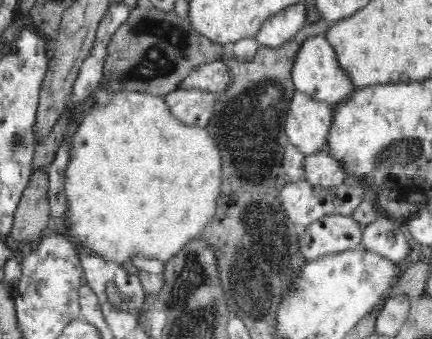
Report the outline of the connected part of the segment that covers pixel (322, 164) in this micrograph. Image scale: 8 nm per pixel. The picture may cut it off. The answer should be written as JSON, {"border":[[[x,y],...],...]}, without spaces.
{"border":[[[328,152],[307,156],[304,175],[305,179],[315,184],[329,188],[342,186],[348,177],[346,160]]]}

